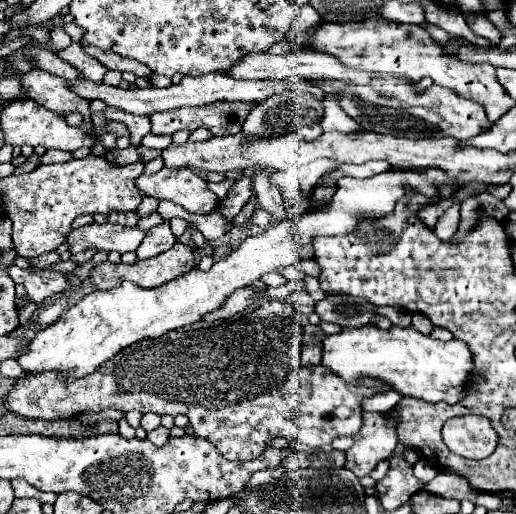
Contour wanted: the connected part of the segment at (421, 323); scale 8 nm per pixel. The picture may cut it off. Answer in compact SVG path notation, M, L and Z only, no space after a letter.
M414 314L414 316L412 316L412 326L414 326L418 332L422 332L422 334L430 334L432 328L434 328L434 324L432 324L426 316L422 316L422 314Z

